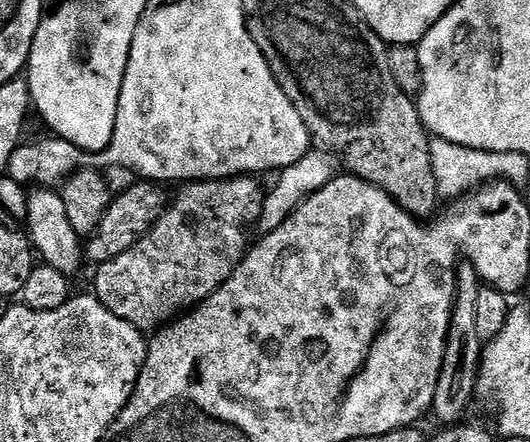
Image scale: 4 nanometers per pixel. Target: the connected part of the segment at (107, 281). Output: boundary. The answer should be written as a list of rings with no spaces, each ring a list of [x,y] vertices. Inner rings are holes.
[[[234,177],[186,182],[182,186],[185,188],[174,199],[172,196],[165,212],[157,218],[155,226],[134,247],[96,268],[95,294],[98,301],[111,309],[115,317],[127,321],[142,333],[149,333],[172,323],[182,313],[215,294],[245,258],[251,243],[249,227],[250,231],[256,228],[261,216],[266,192],[263,187],[261,191],[255,180],[253,177]]]

